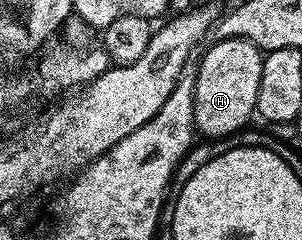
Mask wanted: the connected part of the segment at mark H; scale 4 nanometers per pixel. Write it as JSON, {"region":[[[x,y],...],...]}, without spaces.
{"region":[[[215,40],[194,73],[195,131],[203,138],[231,138],[244,131],[256,115],[264,53],[252,40]]]}

